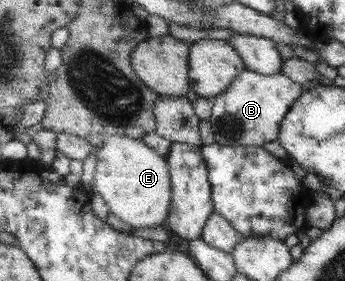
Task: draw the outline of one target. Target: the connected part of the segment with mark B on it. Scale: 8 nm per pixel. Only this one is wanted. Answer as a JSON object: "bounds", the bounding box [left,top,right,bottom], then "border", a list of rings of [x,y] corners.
{"bounds":[211,71,304,146],"border":[[[246,71],[240,75],[231,87],[213,100],[211,127],[214,139],[220,145],[260,146],[278,140],[282,120],[285,119],[294,103],[303,94],[304,89],[290,77],[283,75],[261,75]]]}

